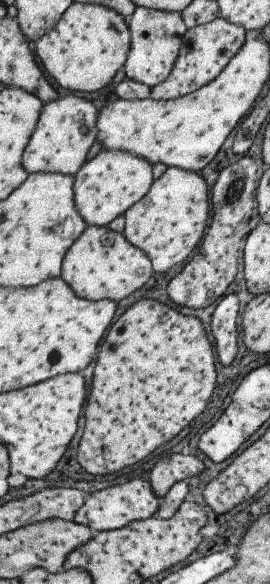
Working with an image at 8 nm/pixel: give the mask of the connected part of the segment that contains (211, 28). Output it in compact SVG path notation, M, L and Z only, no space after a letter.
M221 17L189 28L183 34L181 49L169 77L151 88L150 97L157 101L174 100L213 81L246 42L245 30L243 26L232 24Z

